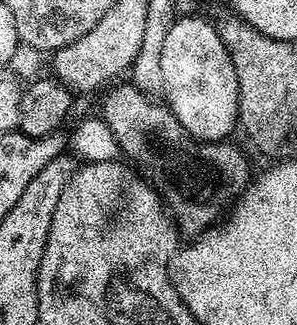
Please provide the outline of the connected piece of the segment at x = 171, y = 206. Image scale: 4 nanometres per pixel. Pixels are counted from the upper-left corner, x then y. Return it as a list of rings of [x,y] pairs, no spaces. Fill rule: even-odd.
[[[133,83],[122,84],[109,90],[111,93],[102,101],[100,117],[111,128],[125,160],[157,189],[177,232],[205,233],[219,224],[224,211],[233,206],[250,184],[249,159],[226,141],[195,141],[184,131],[169,105],[141,93]]]

